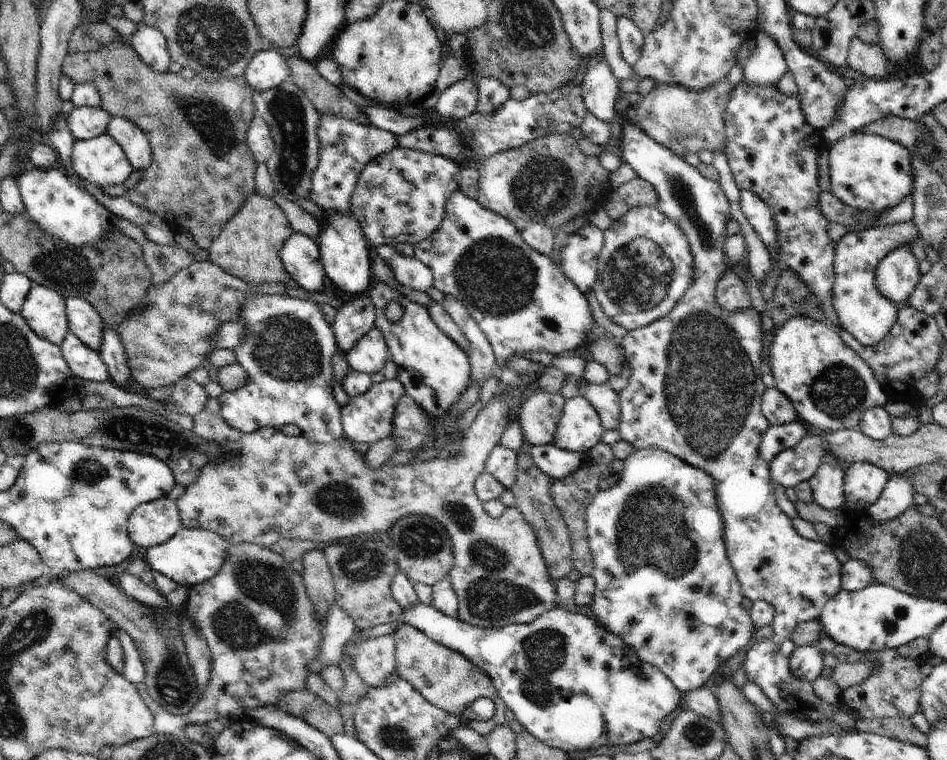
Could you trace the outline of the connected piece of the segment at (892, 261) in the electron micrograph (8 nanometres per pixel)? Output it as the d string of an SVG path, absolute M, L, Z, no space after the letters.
M904 245L890 251L875 270L875 285L897 307L906 304L922 276L919 261L912 255L912 246Z

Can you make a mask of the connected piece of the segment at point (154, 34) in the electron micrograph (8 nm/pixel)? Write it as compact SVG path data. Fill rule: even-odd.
M144 22L138 24L136 32L129 38L139 57L159 73L166 72L171 63L167 40L157 28Z

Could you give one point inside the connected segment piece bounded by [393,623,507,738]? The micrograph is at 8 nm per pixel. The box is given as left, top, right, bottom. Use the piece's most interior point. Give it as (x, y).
(448, 679)

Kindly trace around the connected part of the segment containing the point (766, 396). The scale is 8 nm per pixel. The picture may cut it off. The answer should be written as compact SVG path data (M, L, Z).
M776 387L764 391L761 411L769 422L769 426L787 425L799 418L791 400Z

